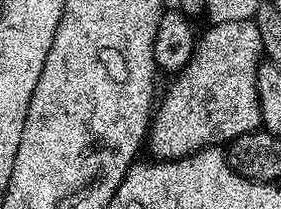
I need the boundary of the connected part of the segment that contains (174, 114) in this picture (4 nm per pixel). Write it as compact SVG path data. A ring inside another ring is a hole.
M253 20L233 21L220 23L218 25L211 24L207 26L207 31L201 32L200 38L197 40L194 48L194 55L188 61L188 65L184 70L177 72L173 76L174 84L166 91L166 96L161 96L160 102L157 104L156 110L152 116L152 122L148 132L148 151L150 147L151 156L157 157L162 161L173 161L176 159L185 159L187 155L195 155L197 151L203 151L206 147L220 147L229 144L232 140L242 134L257 130L262 124L262 110L260 109L259 93L256 89L255 79L258 76L258 64L261 63L264 49L263 41L260 40L259 27L255 25Z

